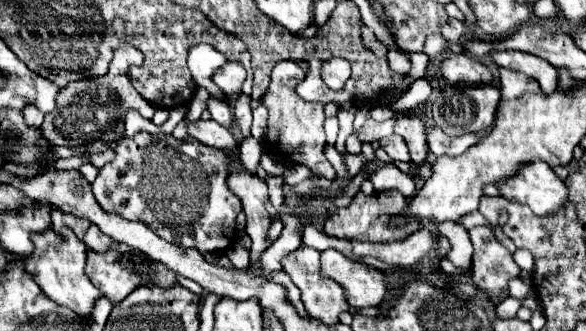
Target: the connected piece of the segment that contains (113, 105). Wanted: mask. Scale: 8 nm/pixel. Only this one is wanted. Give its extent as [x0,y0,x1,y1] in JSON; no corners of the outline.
[42,44,156,146]

